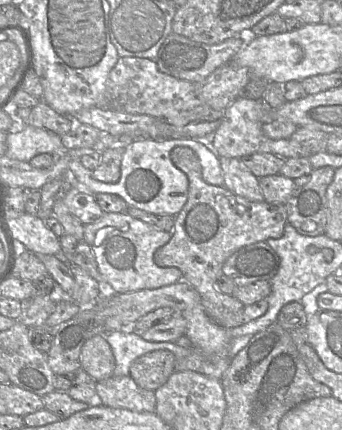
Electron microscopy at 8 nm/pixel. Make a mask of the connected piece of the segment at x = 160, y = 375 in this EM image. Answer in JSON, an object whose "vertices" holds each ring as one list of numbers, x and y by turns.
{"vertices":[[155,350,137,357,130,376,141,388,156,391,175,373,176,356,169,350]]}

